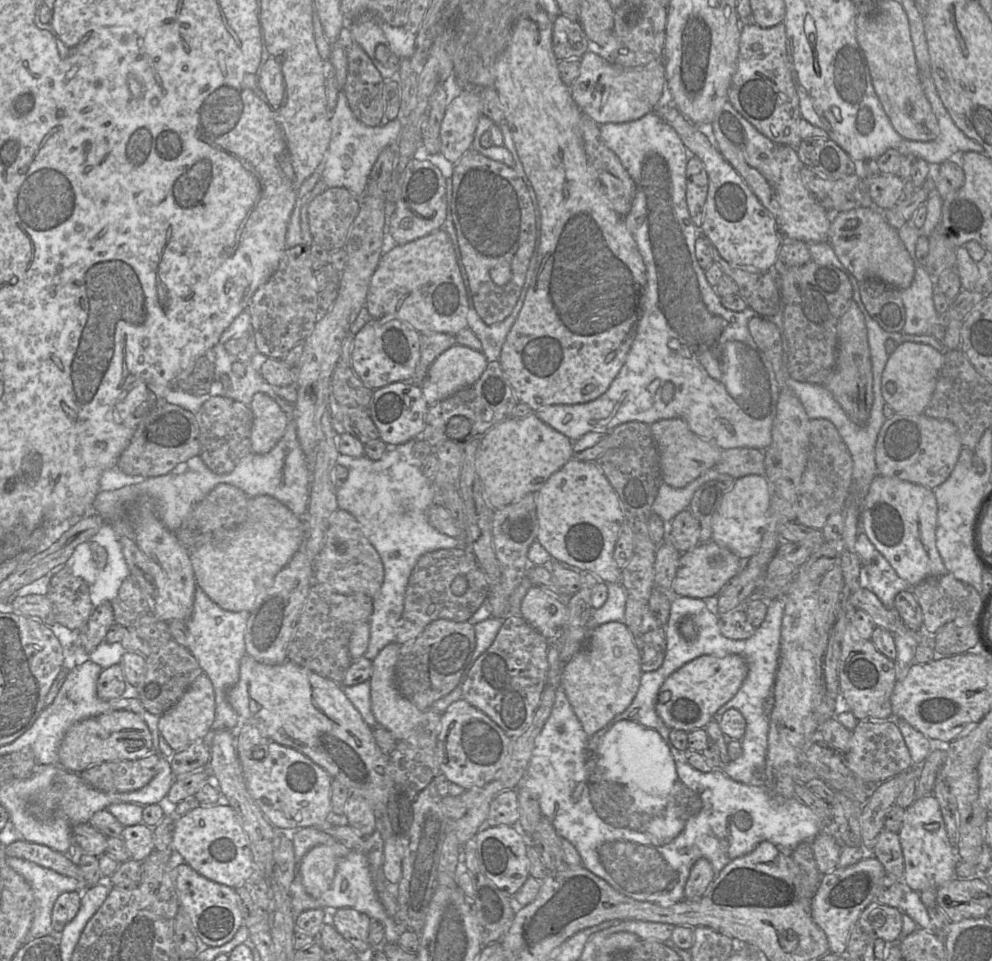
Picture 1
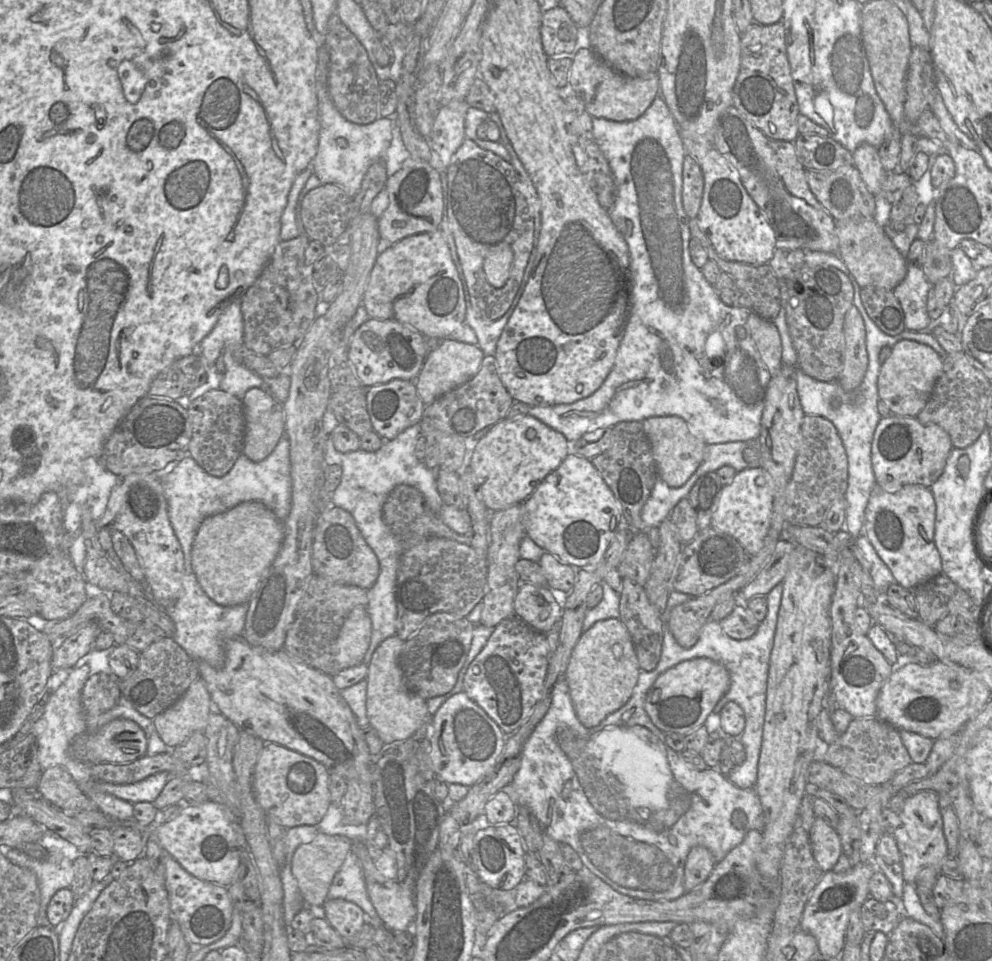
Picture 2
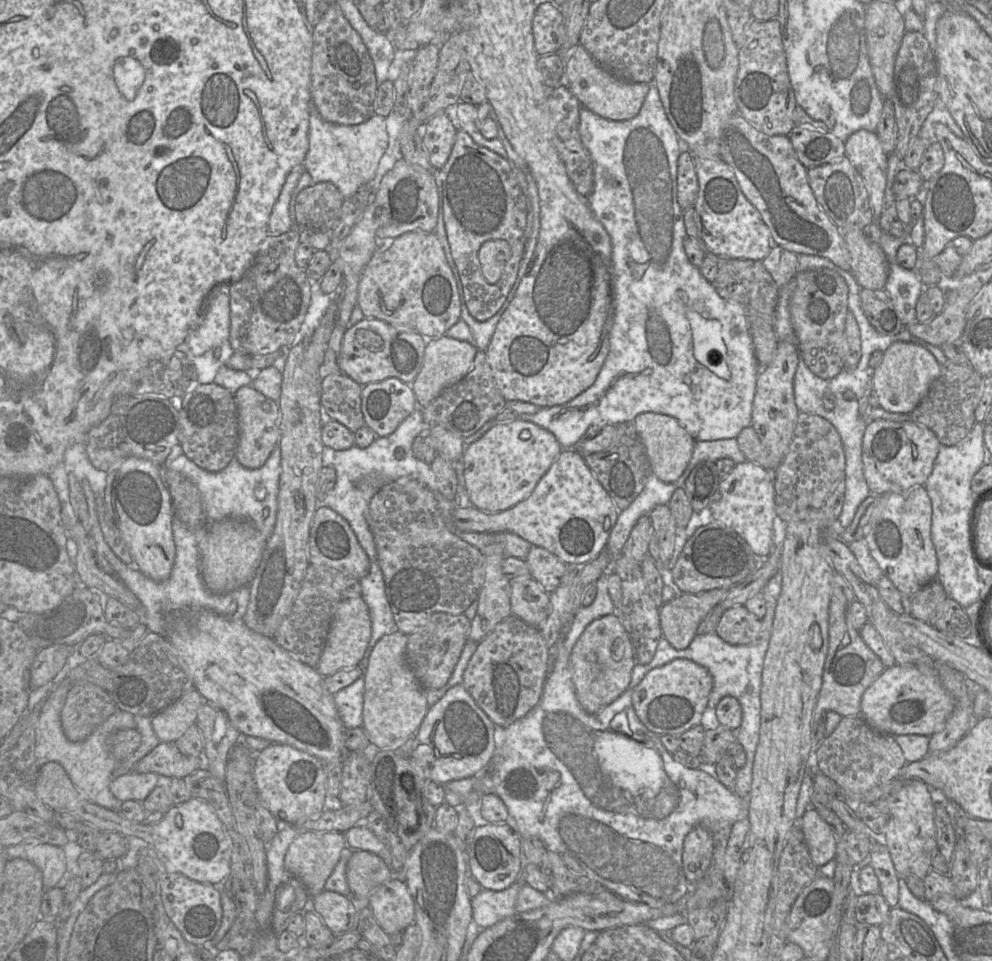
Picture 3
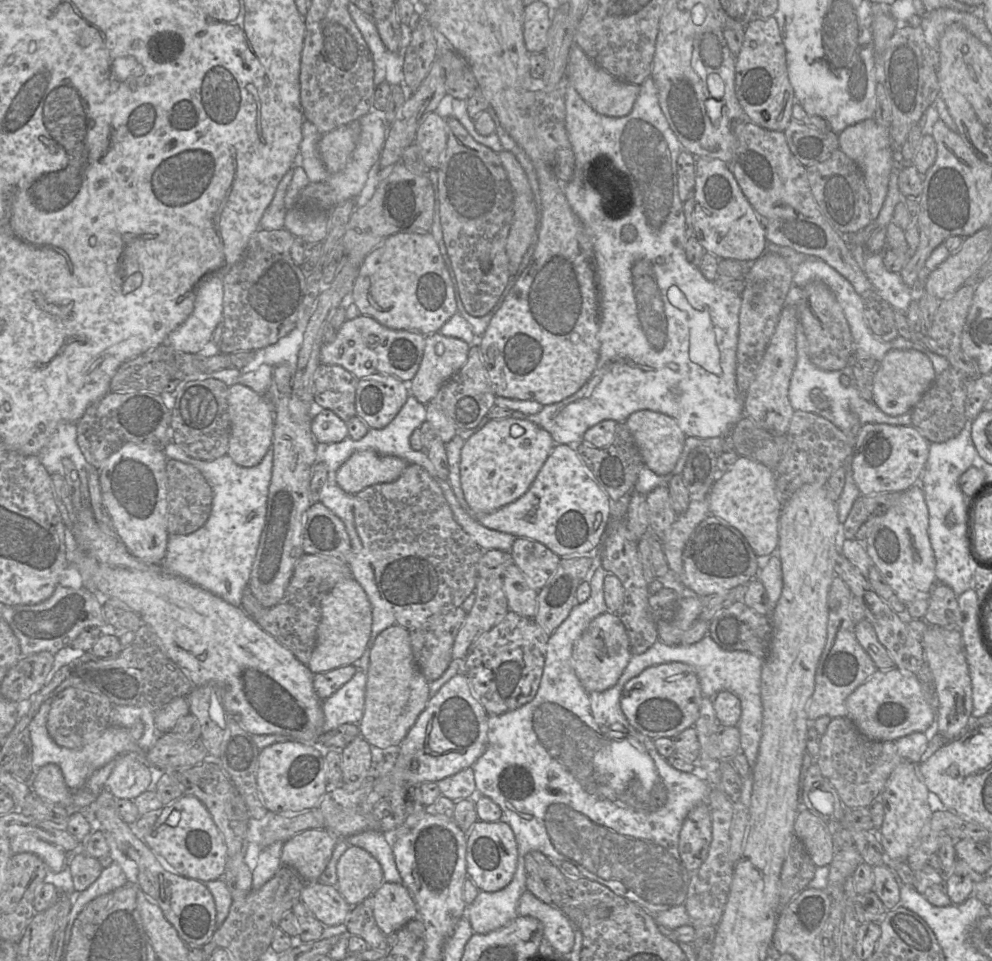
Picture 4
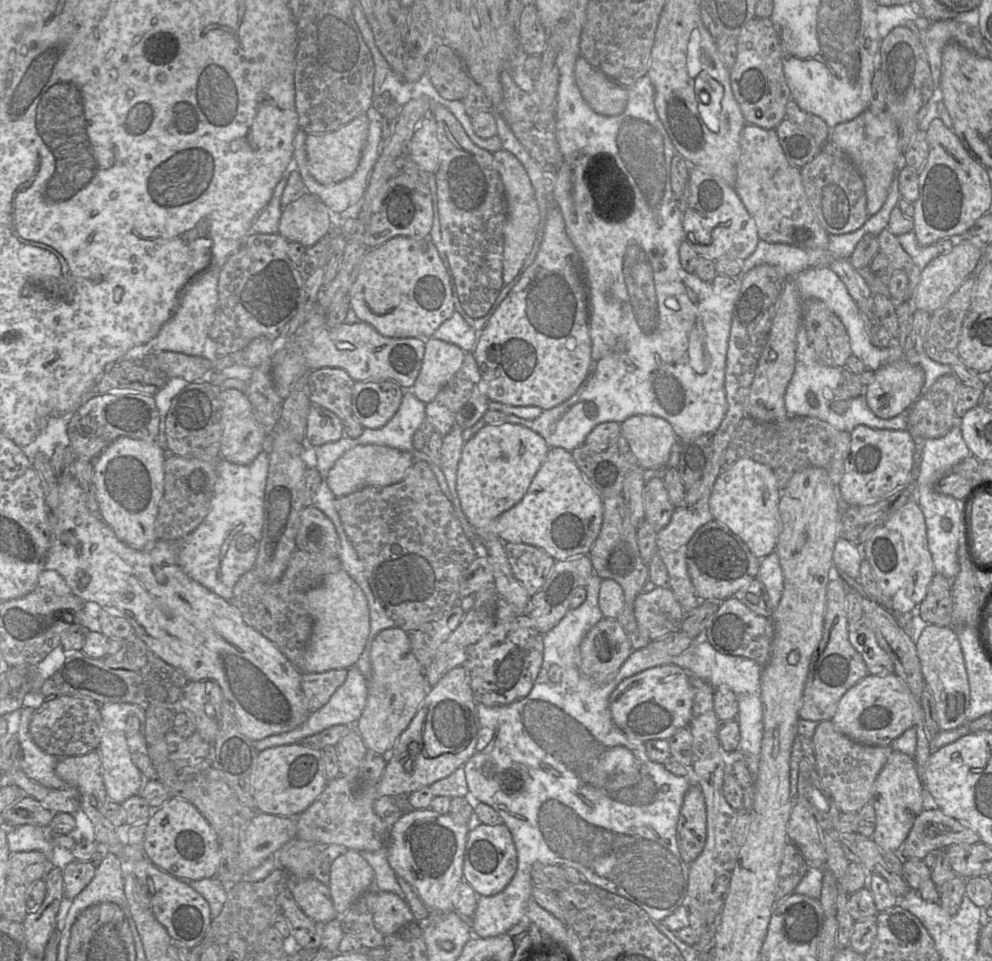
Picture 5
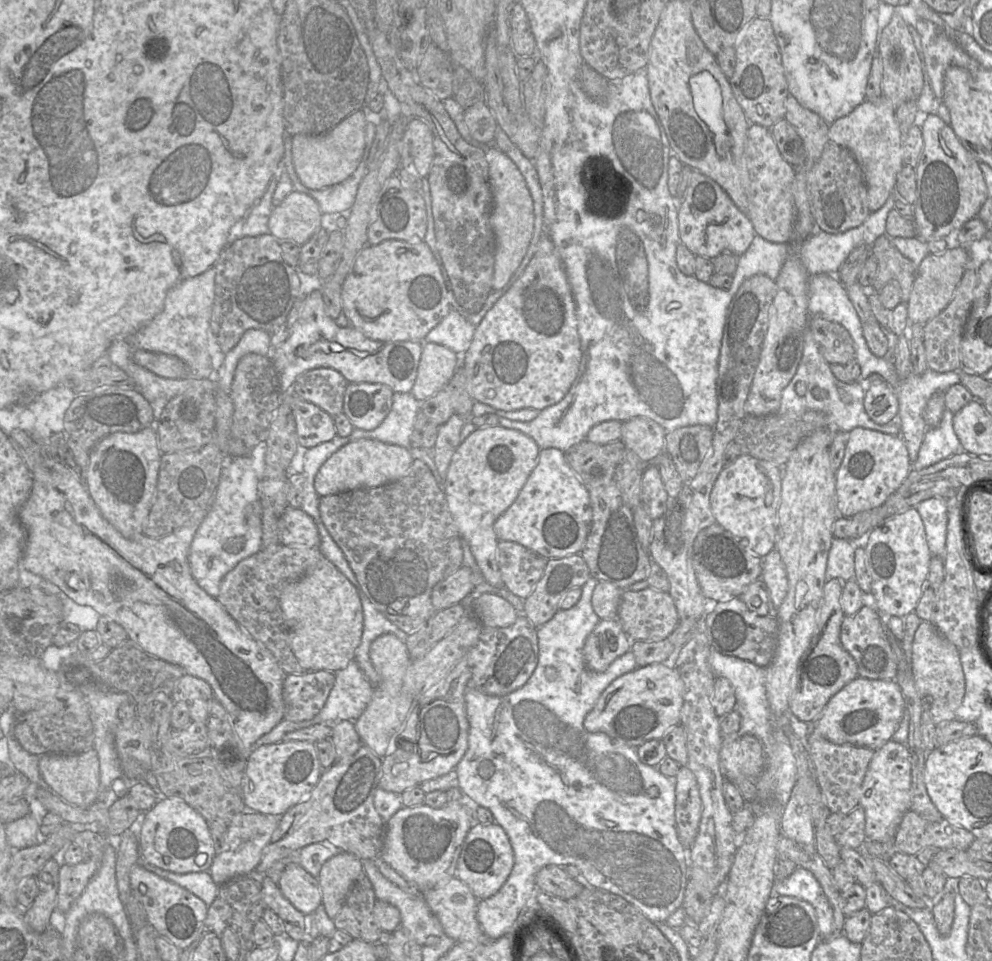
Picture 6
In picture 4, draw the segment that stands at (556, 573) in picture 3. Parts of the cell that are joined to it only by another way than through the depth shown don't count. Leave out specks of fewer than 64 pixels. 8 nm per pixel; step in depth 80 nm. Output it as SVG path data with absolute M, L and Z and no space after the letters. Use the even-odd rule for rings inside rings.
M516 538L510 554L514 565L536 591L552 578L561 559L543 544L527 538Z

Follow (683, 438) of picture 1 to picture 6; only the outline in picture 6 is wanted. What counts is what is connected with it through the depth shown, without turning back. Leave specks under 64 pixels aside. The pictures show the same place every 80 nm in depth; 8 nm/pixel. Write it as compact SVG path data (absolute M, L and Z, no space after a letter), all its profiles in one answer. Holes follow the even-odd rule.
M635 417L622 423L622 437L626 449L633 451L642 462L650 464L665 453L665 429L647 417Z

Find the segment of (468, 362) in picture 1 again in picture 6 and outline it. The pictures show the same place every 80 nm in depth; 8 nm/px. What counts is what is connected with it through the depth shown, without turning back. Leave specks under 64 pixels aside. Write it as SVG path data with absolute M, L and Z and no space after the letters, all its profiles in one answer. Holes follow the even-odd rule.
M423 342L417 376L410 393L419 401L430 398L441 390L459 367L459 356L449 348Z

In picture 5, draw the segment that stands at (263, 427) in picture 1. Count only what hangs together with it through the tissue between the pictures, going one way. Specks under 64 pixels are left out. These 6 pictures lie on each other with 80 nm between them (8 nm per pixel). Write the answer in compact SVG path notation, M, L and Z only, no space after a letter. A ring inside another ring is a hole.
M233 388L223 389L219 400L223 424L220 456L237 465L249 465L266 449L267 434L256 419L252 405L244 392Z

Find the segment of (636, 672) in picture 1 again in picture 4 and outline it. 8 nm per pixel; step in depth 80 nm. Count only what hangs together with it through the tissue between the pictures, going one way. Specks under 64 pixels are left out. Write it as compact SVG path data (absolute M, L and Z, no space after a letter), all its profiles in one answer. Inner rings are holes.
M606 612L595 618L575 643L572 664L587 692L602 692L617 683L631 656L629 638L623 624L614 613Z

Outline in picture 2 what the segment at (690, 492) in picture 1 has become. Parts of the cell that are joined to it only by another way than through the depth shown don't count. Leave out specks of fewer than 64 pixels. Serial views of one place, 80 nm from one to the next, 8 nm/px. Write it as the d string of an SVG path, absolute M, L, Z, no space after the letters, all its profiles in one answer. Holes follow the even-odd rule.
M692 474L687 482L678 488L668 486L659 478L641 511L641 520L644 526L658 527L661 522L669 519L675 505L681 499L688 497L698 476Z

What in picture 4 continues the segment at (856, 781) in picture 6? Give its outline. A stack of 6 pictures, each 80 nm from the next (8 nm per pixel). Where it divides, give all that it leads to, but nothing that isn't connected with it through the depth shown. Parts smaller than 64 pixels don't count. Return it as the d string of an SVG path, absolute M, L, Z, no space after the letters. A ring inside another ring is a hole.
M836 717L831 720L825 733L820 738L819 753L816 763L822 775L829 780L846 809L870 807L880 796L885 784L895 769L903 761L894 741L875 741L864 737L847 717Z

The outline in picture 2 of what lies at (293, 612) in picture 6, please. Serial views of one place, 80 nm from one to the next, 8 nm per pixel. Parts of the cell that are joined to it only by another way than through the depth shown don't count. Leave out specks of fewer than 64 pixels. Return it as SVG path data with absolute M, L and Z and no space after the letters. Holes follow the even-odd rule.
M364 607L352 609L332 646L335 672L362 663L371 640L371 620Z

